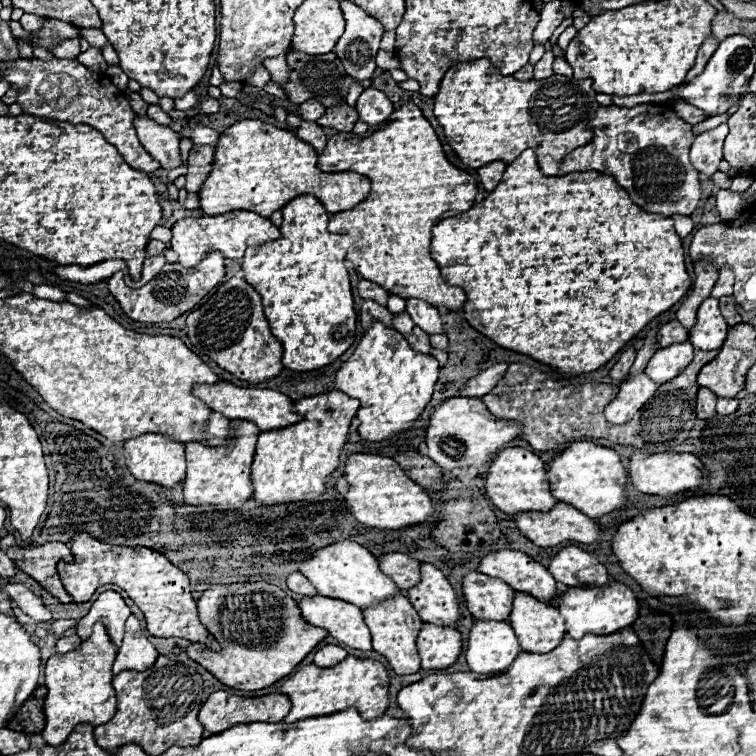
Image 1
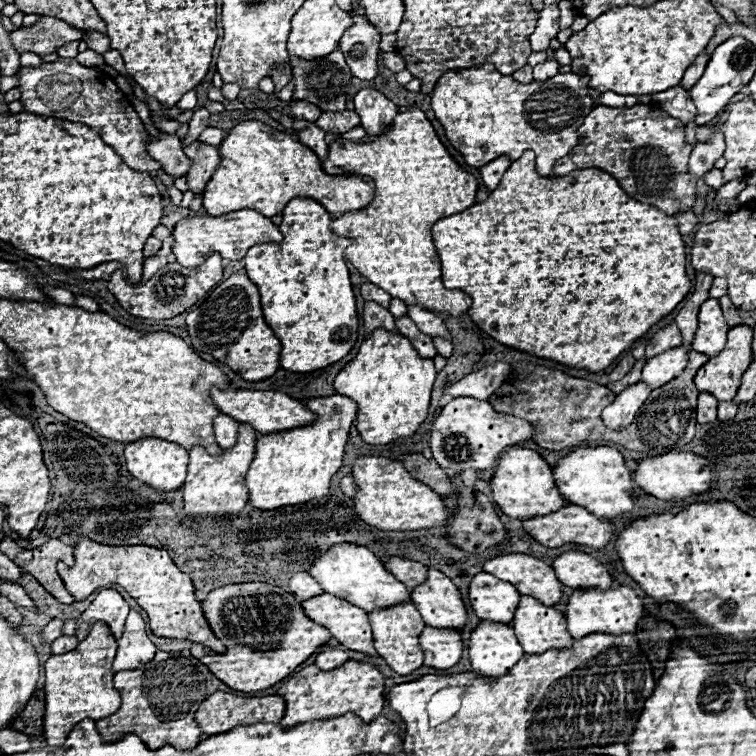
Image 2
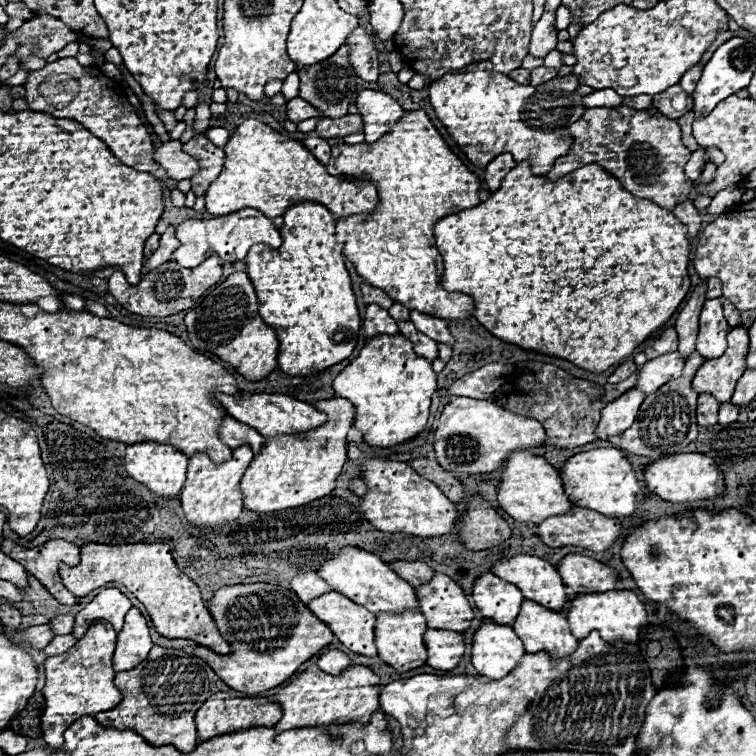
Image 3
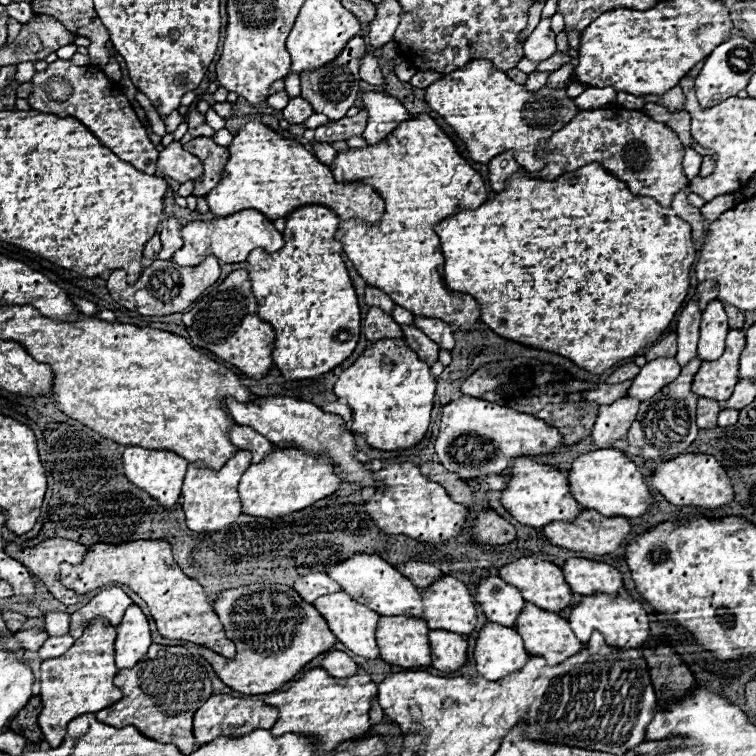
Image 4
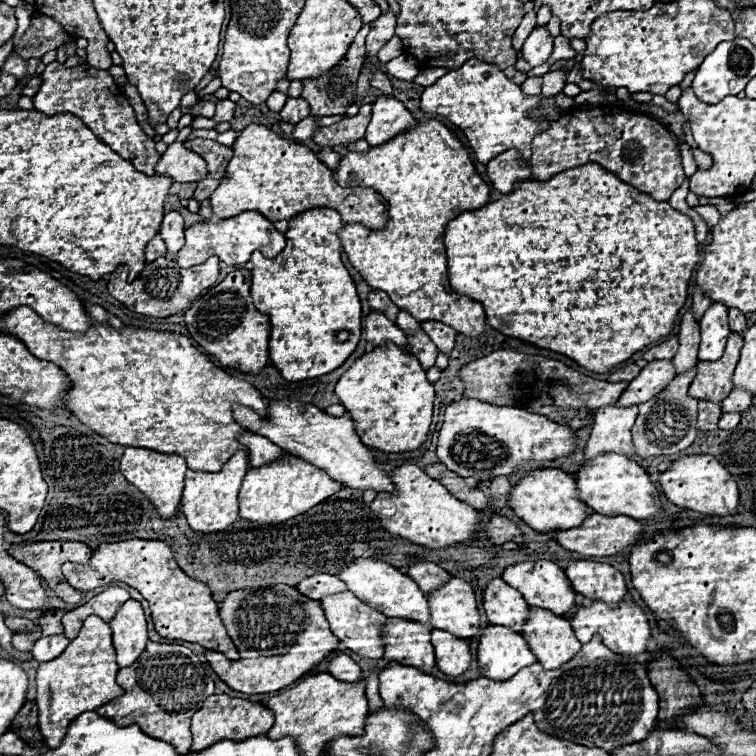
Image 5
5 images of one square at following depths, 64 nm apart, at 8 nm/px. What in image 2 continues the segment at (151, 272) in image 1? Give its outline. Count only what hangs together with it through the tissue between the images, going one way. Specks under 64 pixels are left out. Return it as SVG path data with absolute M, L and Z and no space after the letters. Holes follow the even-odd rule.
M168 236L168 238L162 242L162 248L158 250L158 254L144 260L144 276L142 276L142 280L136 284L137 286L144 284L146 280L150 280L150 276L154 276L154 272L158 272L160 268L166 266L166 256L168 256L170 250L172 250L172 242L174 242L174 238Z

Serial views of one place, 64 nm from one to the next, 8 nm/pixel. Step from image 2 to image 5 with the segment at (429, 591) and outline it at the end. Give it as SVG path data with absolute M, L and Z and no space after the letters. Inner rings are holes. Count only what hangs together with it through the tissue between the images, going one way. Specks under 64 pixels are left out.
M450 578L444 586L428 592L430 624L458 638L472 638L480 630L480 612L474 590L462 578Z

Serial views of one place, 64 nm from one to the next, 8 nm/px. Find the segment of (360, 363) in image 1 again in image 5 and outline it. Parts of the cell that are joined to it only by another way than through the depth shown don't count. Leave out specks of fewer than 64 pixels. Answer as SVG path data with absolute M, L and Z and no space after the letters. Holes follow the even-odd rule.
M396 344L376 346L372 352L360 356L338 380L336 394L340 402L346 406L350 418L354 420L356 432L362 442L370 448L382 452L412 452L418 450L428 438L430 422L432 422L432 402L434 402L434 386L426 378L426 370L420 366L414 354L406 352Z

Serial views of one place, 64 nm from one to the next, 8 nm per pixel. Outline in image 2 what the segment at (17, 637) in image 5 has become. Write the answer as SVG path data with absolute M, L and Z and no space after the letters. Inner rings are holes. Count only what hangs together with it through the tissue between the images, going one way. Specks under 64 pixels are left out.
M54 618L52 622L48 622L48 624L42 628L40 636L42 636L42 640L46 640L46 642L54 642L58 636L62 636L62 628L64 628L64 620Z

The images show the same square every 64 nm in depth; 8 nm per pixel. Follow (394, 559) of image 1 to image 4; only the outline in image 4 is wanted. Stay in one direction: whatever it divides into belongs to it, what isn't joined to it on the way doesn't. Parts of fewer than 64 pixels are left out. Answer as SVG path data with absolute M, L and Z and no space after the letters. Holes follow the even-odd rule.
M406 562L406 564L398 564L396 570L402 576L406 576L418 588L426 588L426 584L432 584L434 580L438 580L440 576L444 576L436 566L426 564L426 562Z

